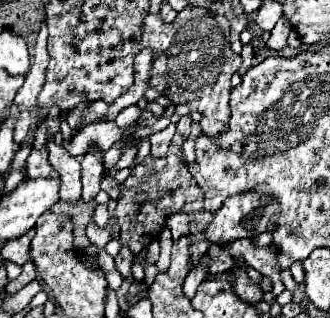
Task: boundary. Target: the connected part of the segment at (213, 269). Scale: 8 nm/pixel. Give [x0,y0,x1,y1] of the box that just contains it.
[208,244,234,276]

